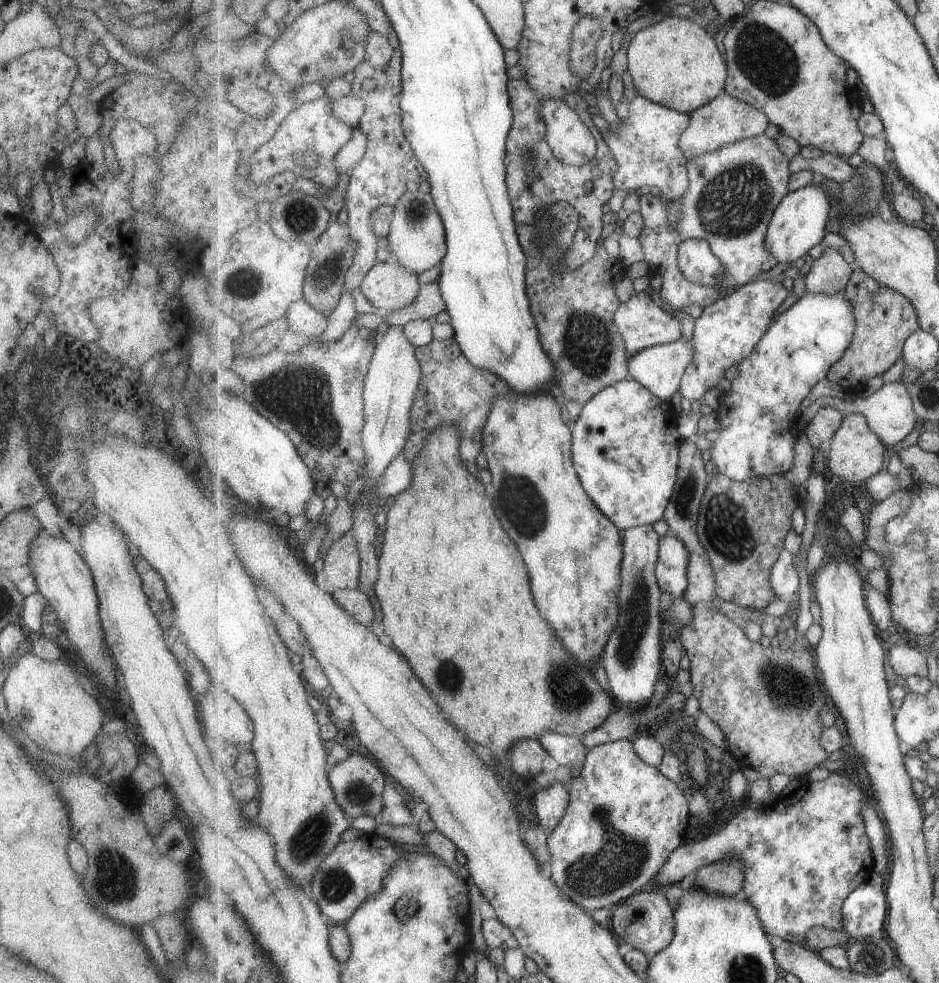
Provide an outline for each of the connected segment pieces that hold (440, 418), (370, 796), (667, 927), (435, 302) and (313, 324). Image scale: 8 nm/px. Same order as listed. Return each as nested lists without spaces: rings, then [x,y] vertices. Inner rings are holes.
[[[454,337],[433,340],[428,346],[417,347],[416,356],[421,364],[423,377],[413,406],[415,426],[404,450],[405,458],[415,464],[429,440],[429,434],[433,434],[441,426],[455,426],[461,436],[459,450],[463,454],[463,462],[465,466],[469,466],[469,470],[477,472],[477,456],[483,451],[483,430],[487,418],[495,400],[510,394],[508,383],[497,378],[497,374],[493,374],[491,370],[474,366]]]
[[[354,752],[353,754],[348,755],[344,761],[335,764],[330,770],[329,778],[332,782],[337,802],[350,820],[354,820],[363,815],[375,819],[383,812],[383,809],[385,808],[385,806],[383,806],[385,776],[383,776],[383,772],[379,770],[379,766],[373,764],[371,758]]]
[[[654,888],[648,892],[637,892],[627,901],[619,903],[612,916],[612,926],[621,943],[625,942],[635,949],[645,951],[652,958],[673,942],[676,915],[665,893]]]
[[[439,278],[431,284],[421,286],[420,294],[413,304],[395,312],[384,313],[384,322],[389,327],[398,325],[405,327],[411,320],[435,317],[443,310],[448,311],[447,304],[442,296]]]
[[[303,299],[291,304],[286,316],[290,331],[304,333],[311,338],[319,336],[327,328],[327,316]]]

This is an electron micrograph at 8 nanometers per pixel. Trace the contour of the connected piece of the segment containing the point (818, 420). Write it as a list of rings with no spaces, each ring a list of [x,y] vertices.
[[[831,406],[820,408],[814,419],[805,428],[805,434],[813,447],[823,442],[825,445],[828,445],[832,437],[837,433],[837,430],[841,427],[845,417],[839,410],[831,408]]]

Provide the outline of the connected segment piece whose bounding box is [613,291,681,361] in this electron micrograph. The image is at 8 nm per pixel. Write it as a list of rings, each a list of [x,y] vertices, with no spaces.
[[[647,291],[634,293],[627,302],[622,303],[613,320],[615,320],[615,324],[617,324],[617,328],[625,340],[629,361],[635,354],[641,353],[641,350],[673,343],[681,338],[681,320],[674,313],[665,312],[657,304],[657,296],[649,296]]]

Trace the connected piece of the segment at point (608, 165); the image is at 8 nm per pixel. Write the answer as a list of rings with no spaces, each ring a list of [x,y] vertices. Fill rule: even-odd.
[[[527,78],[514,79],[509,82],[510,102],[514,110],[514,128],[507,142],[507,179],[509,197],[513,200],[516,222],[522,224],[535,224],[537,214],[557,202],[569,202],[571,206],[577,208],[581,216],[581,226],[575,234],[573,244],[569,246],[567,256],[564,256],[561,270],[571,272],[579,266],[583,266],[587,260],[591,260],[597,253],[597,242],[603,234],[603,218],[607,210],[606,204],[617,194],[617,184],[615,176],[617,170],[621,170],[621,164],[611,152],[605,142],[605,138],[599,128],[593,125],[593,116],[589,114],[589,104],[585,102],[583,96],[577,93],[567,94],[562,101],[567,105],[568,110],[576,113],[583,123],[591,130],[596,142],[598,152],[584,166],[571,166],[561,162],[552,152],[552,147],[548,144],[546,135],[546,123],[541,114],[541,104],[543,98],[537,96],[537,92],[529,86]],[[565,266],[565,268],[563,268]]]

